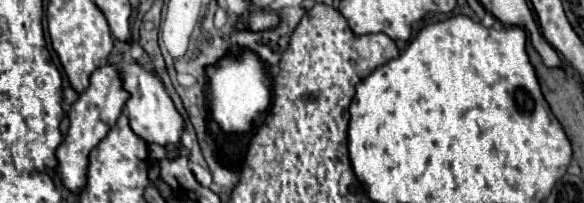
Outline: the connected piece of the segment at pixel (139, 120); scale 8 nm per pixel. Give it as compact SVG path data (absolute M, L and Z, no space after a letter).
M124 61L118 65L122 87L128 91L128 101L126 101L126 111L130 119L130 129L144 141L148 143L158 143L158 145L178 145L180 143L180 131L184 129L184 119L176 111L172 99L168 97L162 81L158 75L148 71L146 67L138 65L136 61Z

